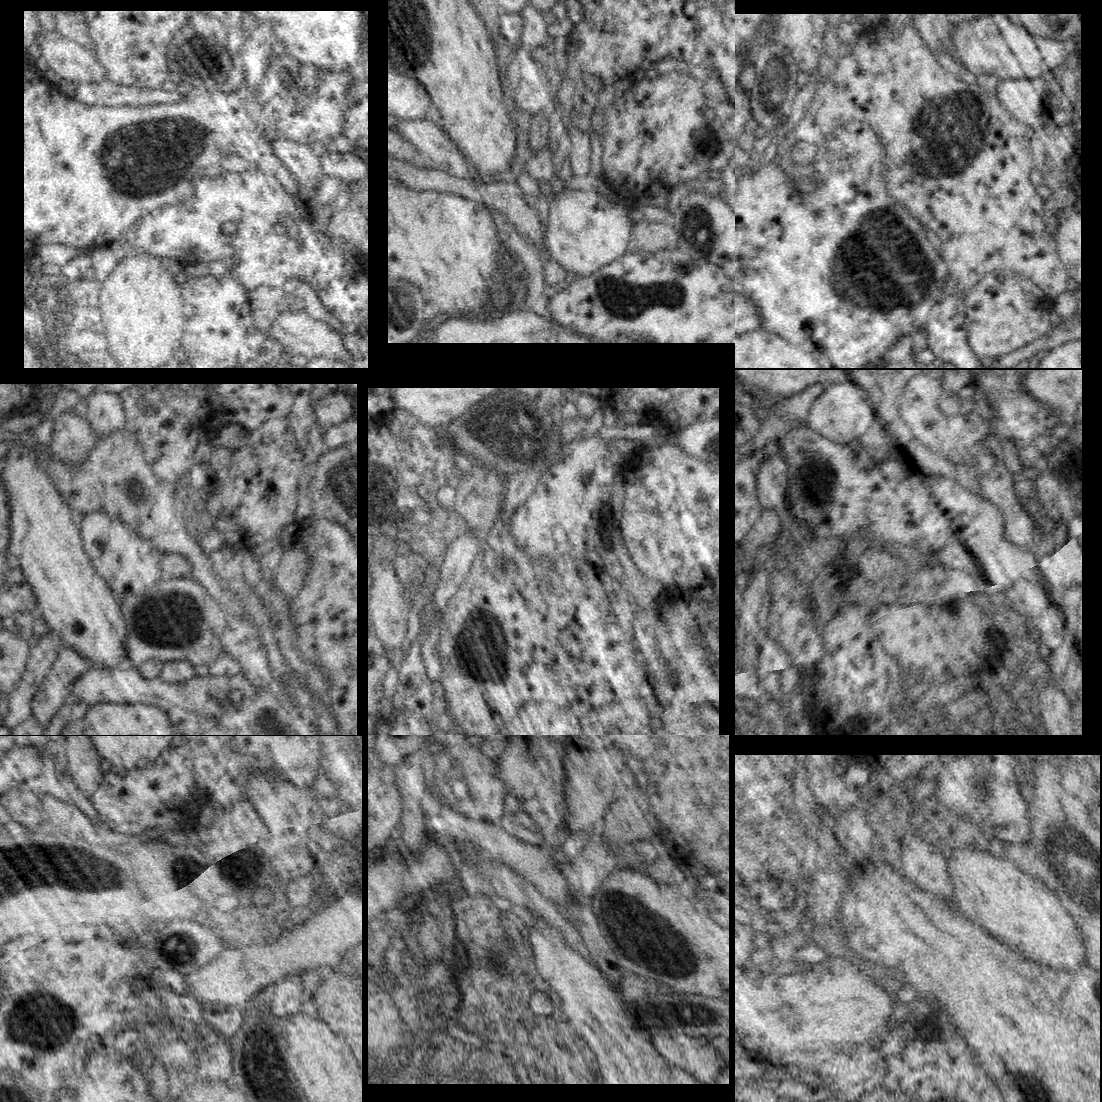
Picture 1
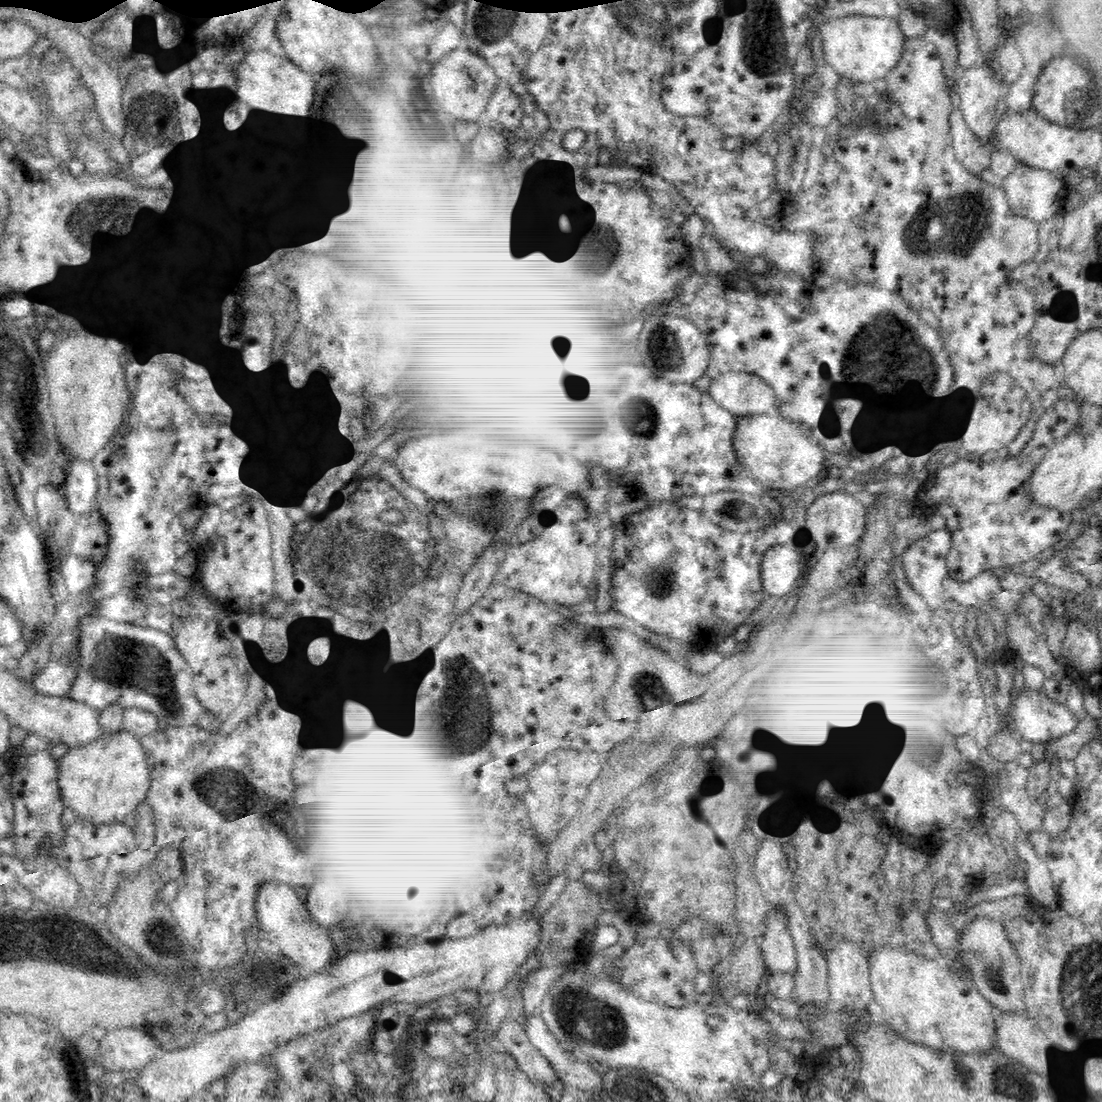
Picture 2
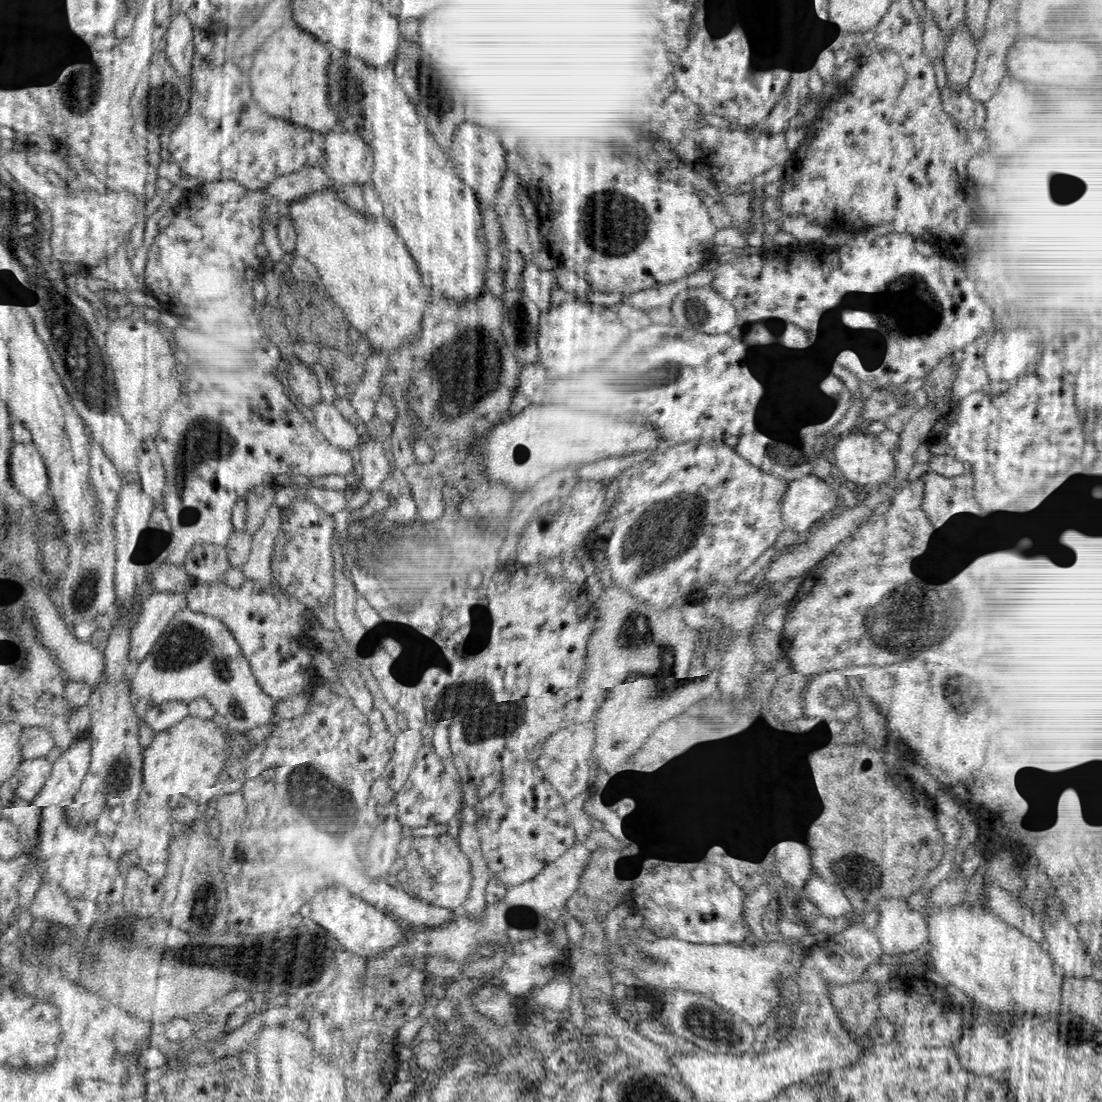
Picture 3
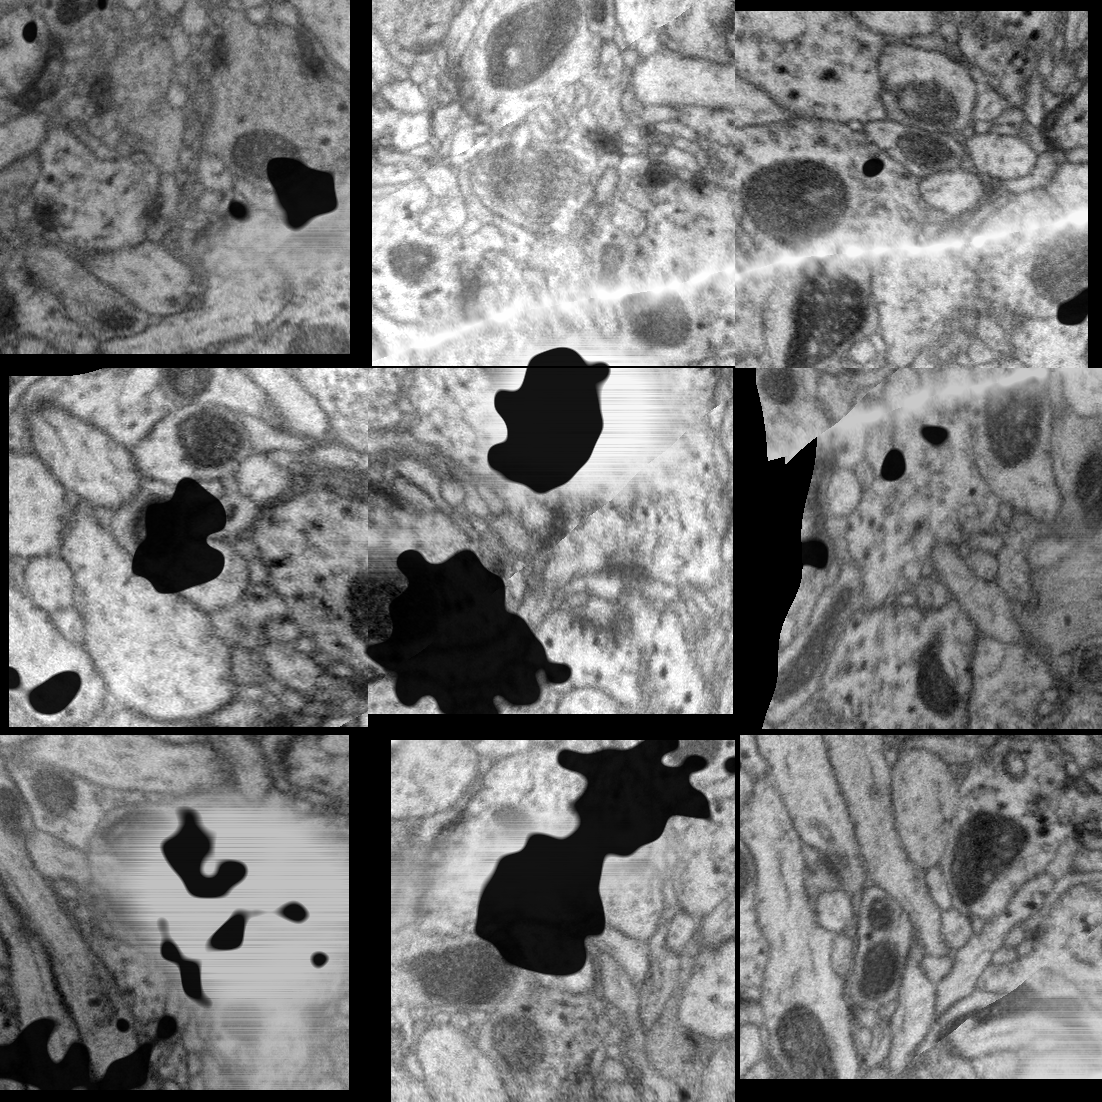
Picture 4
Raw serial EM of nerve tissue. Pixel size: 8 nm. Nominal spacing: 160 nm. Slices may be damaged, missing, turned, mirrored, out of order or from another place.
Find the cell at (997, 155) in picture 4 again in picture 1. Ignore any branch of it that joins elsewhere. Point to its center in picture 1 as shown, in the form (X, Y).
(844, 411)

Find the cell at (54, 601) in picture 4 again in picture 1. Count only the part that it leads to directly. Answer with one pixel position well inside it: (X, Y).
(404, 99)

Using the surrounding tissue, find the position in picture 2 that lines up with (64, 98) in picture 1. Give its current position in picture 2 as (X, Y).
(24, 163)

